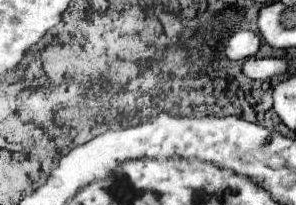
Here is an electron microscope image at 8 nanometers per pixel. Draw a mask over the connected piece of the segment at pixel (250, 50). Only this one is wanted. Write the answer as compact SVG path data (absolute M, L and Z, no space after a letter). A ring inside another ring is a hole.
M238 31L230 37L226 45L226 57L232 61L250 59L258 53L258 49L260 49L260 35L256 35L254 31Z

